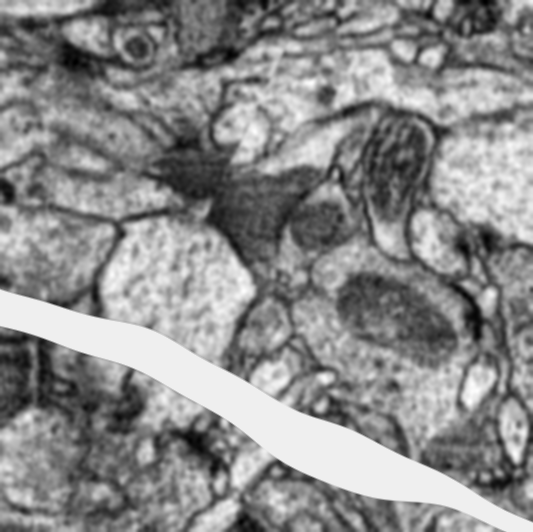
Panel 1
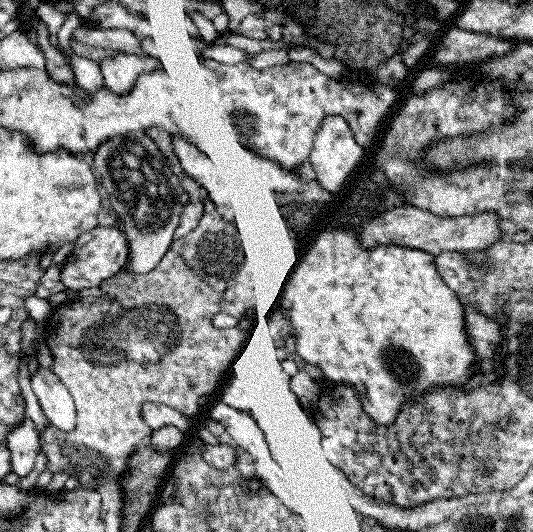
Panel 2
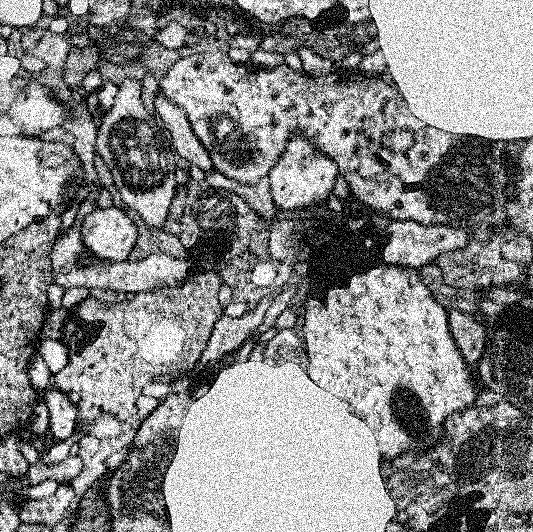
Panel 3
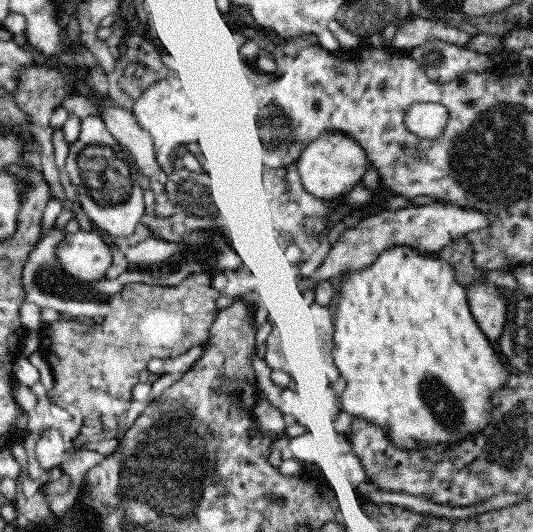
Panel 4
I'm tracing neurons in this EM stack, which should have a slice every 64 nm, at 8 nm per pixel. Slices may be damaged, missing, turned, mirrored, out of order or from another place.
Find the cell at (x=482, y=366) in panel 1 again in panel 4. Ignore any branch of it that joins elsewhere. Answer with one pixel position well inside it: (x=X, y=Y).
(x=51, y=450)

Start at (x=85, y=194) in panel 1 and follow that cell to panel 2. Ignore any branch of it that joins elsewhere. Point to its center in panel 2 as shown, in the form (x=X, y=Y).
(x=409, y=228)

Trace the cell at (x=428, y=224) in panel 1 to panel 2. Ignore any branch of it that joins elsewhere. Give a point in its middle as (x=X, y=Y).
(x=101, y=254)

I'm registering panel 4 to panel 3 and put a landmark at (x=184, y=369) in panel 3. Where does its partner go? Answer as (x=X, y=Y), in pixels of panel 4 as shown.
(x=185, y=356)

